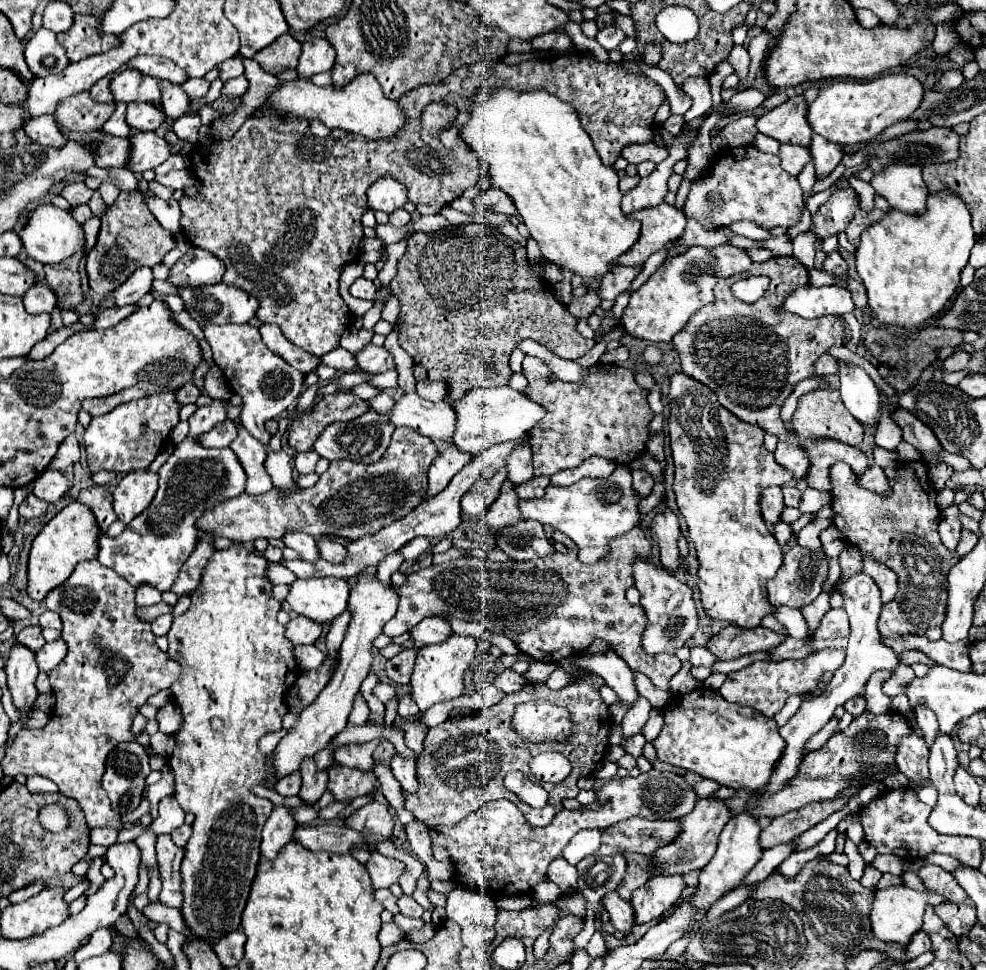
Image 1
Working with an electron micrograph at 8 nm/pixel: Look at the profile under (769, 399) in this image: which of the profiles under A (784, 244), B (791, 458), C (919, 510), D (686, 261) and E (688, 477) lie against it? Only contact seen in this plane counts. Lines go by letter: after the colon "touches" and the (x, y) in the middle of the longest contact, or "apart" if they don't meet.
A: touches (782, 255)
B: touches (803, 451)
C: touches (835, 464)
D: touches (696, 311)
E: touches (721, 404)

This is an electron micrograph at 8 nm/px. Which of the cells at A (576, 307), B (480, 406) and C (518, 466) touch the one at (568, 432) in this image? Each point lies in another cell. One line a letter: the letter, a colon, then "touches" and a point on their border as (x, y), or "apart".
A: apart
B: touches (536, 404)
C: touches (531, 456)

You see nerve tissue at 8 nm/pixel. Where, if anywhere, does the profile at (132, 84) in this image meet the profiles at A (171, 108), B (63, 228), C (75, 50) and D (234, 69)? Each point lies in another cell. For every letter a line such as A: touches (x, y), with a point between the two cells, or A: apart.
A: touches (161, 93)
B: apart
C: apart
D: apart

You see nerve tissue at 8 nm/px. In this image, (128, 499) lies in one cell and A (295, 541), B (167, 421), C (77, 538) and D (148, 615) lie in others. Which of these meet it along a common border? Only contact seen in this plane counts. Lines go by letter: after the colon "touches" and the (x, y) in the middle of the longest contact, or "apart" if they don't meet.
A: apart
B: touches (137, 469)
C: apart
D: apart

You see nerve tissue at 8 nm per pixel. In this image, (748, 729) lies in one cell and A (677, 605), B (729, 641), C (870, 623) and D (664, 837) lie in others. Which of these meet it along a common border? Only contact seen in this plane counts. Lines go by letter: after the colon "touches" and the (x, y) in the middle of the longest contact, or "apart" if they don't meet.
A: apart
B: apart
C: touches (779, 758)
D: apart

